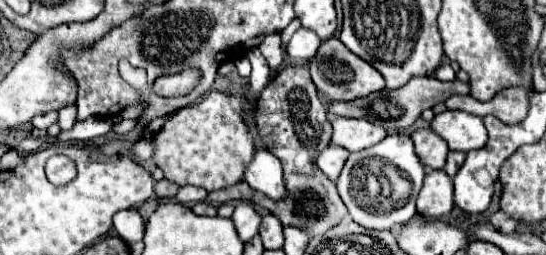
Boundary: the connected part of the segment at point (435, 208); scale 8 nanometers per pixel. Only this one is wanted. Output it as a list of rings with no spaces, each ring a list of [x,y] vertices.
[[[428,171],[424,177],[424,187],[416,199],[418,213],[426,219],[444,219],[442,215],[450,215],[452,207],[454,207],[454,183],[452,183],[452,179],[444,171]]]

